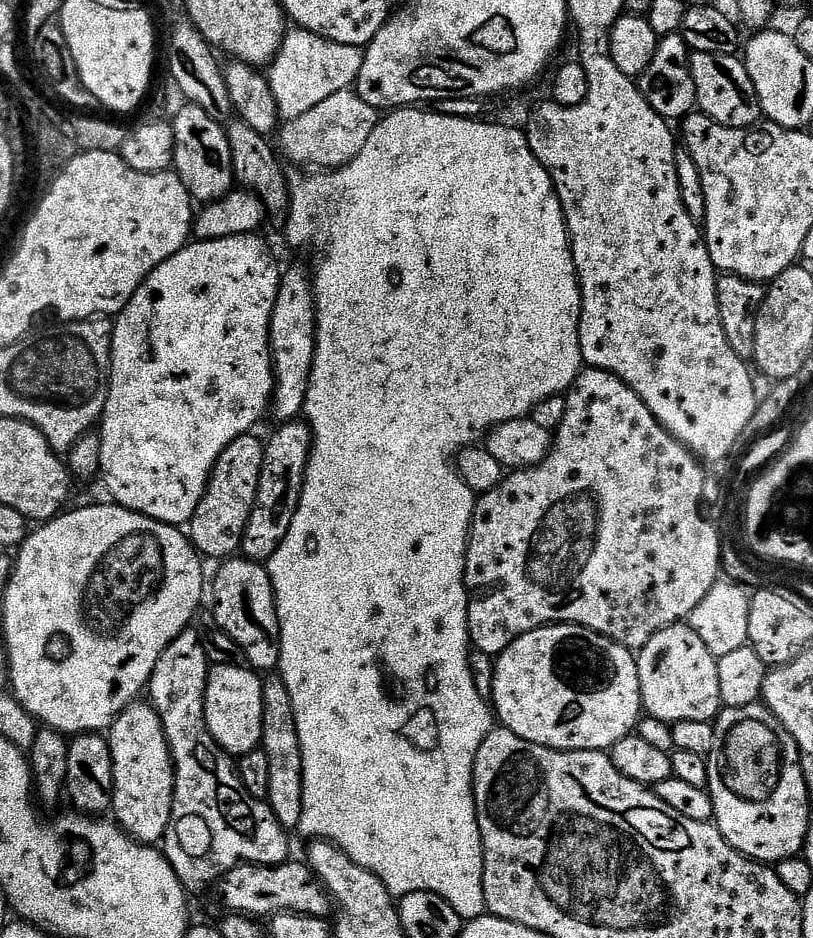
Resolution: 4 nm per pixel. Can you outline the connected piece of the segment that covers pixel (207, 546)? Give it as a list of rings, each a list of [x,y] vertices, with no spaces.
[[[245,434],[230,442],[226,450],[212,467],[212,476],[208,479],[208,489],[196,513],[190,521],[190,539],[196,546],[197,552],[208,556],[227,557],[236,548],[232,539],[245,535],[248,519],[252,517],[252,509],[256,507],[256,495],[260,485],[260,475],[264,465],[265,441],[259,440],[256,434]]]

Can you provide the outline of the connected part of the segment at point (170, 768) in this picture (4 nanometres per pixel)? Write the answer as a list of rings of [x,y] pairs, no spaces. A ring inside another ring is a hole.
[[[132,702],[117,715],[110,729],[112,745],[112,808],[119,827],[129,836],[149,845],[163,841],[167,824],[172,813],[172,789],[175,786],[176,769],[173,753],[169,745],[169,733],[160,725],[160,716],[148,704]]]

